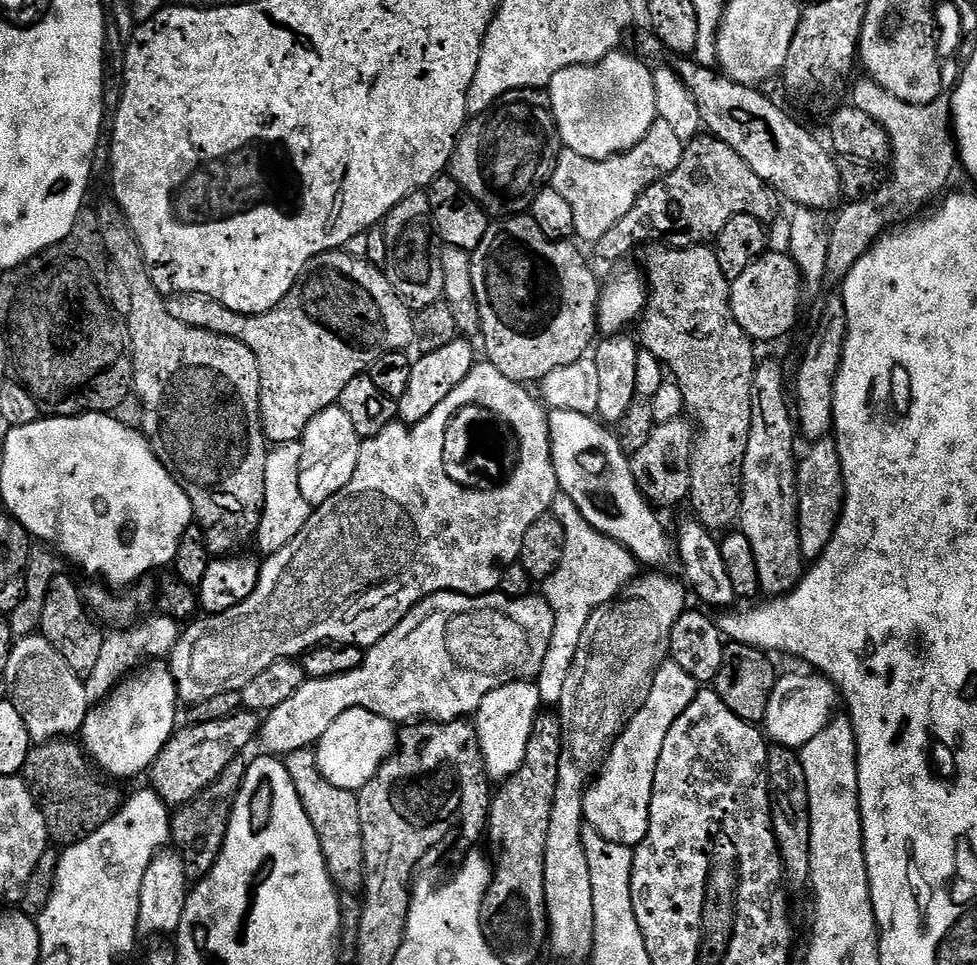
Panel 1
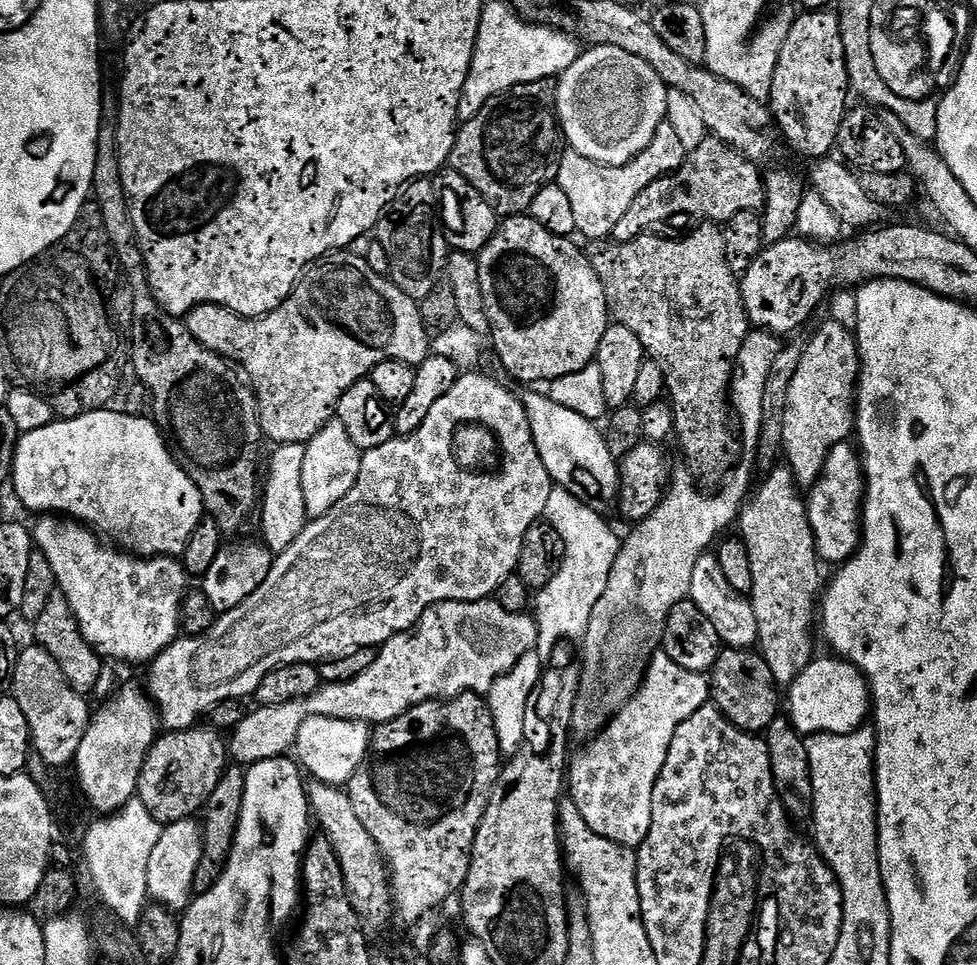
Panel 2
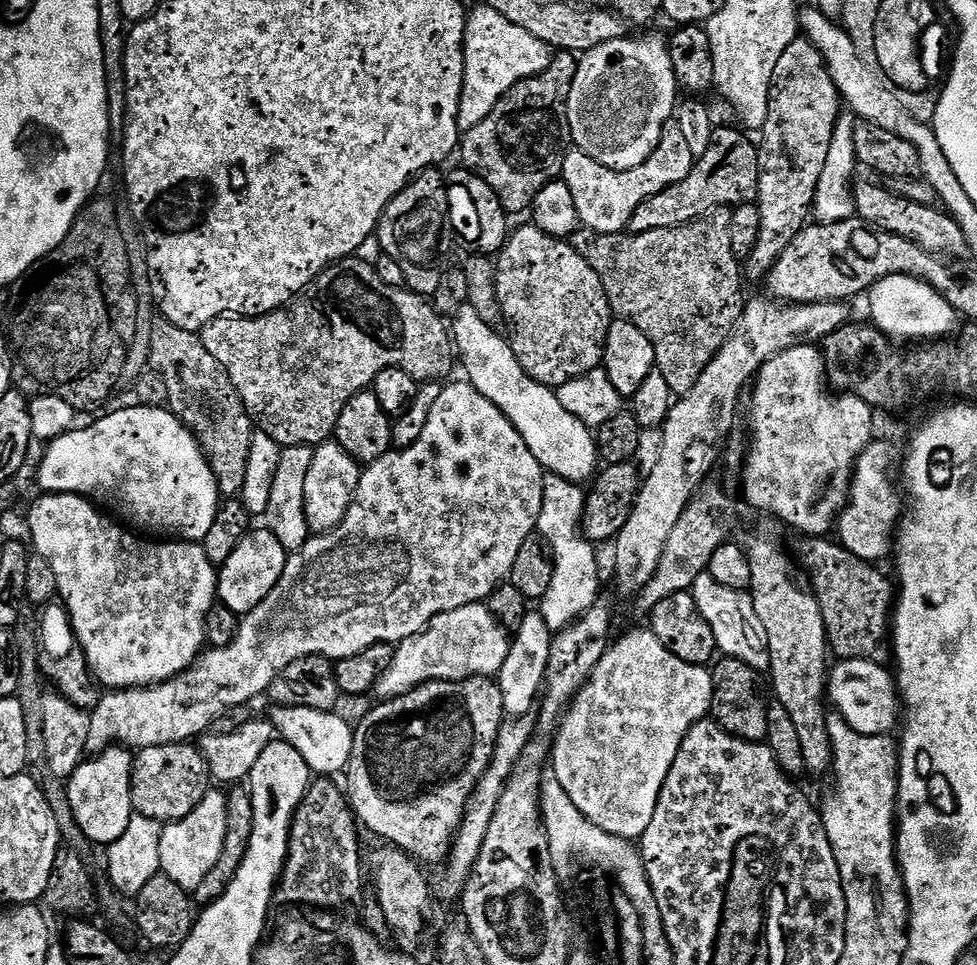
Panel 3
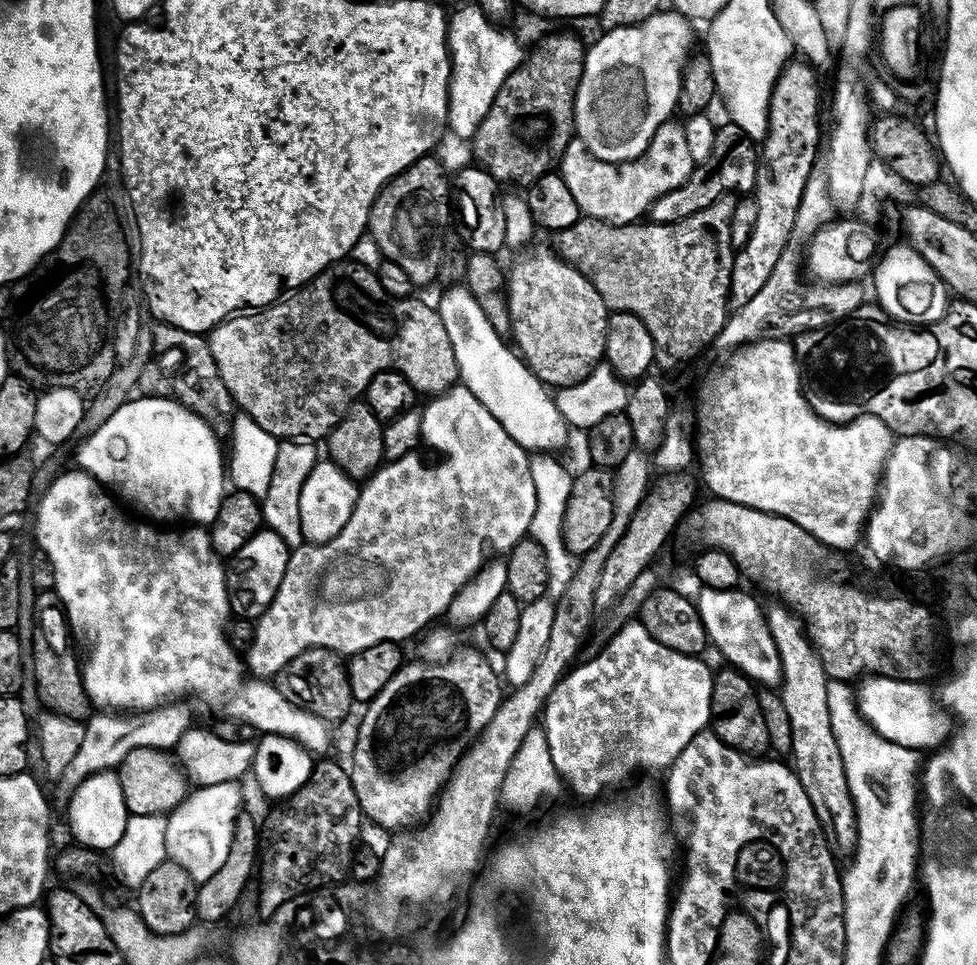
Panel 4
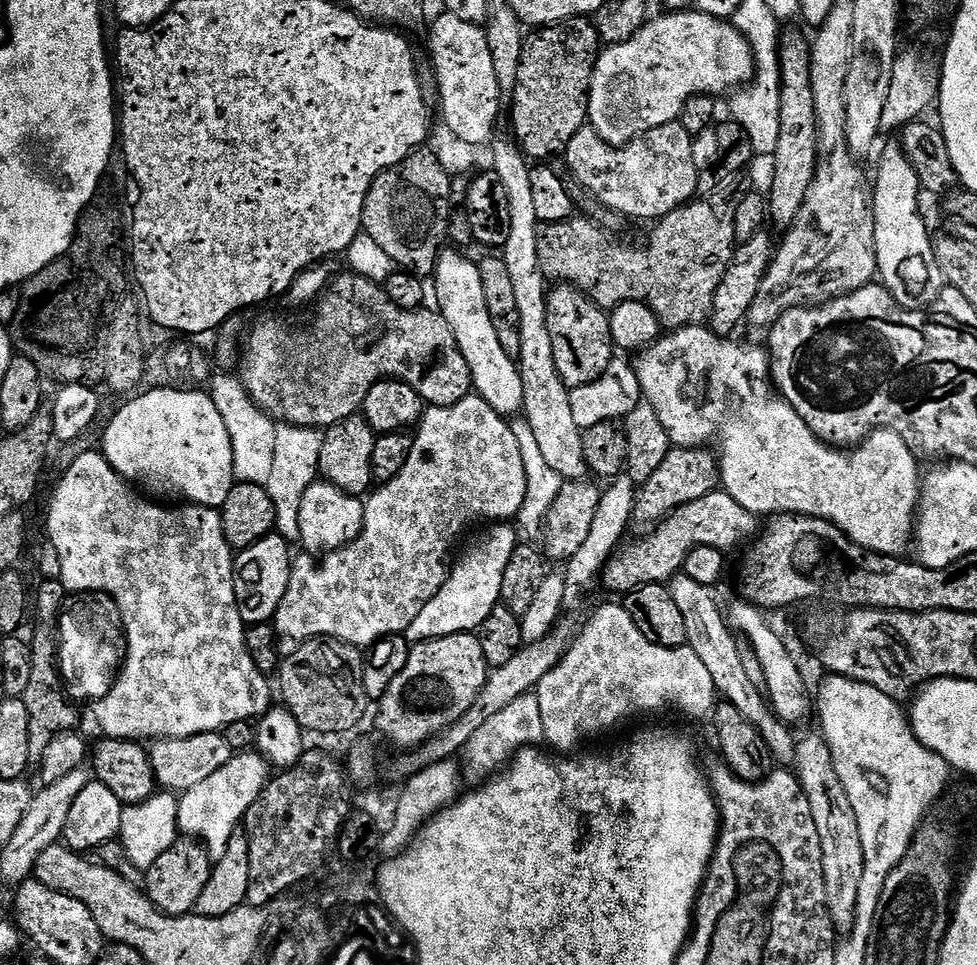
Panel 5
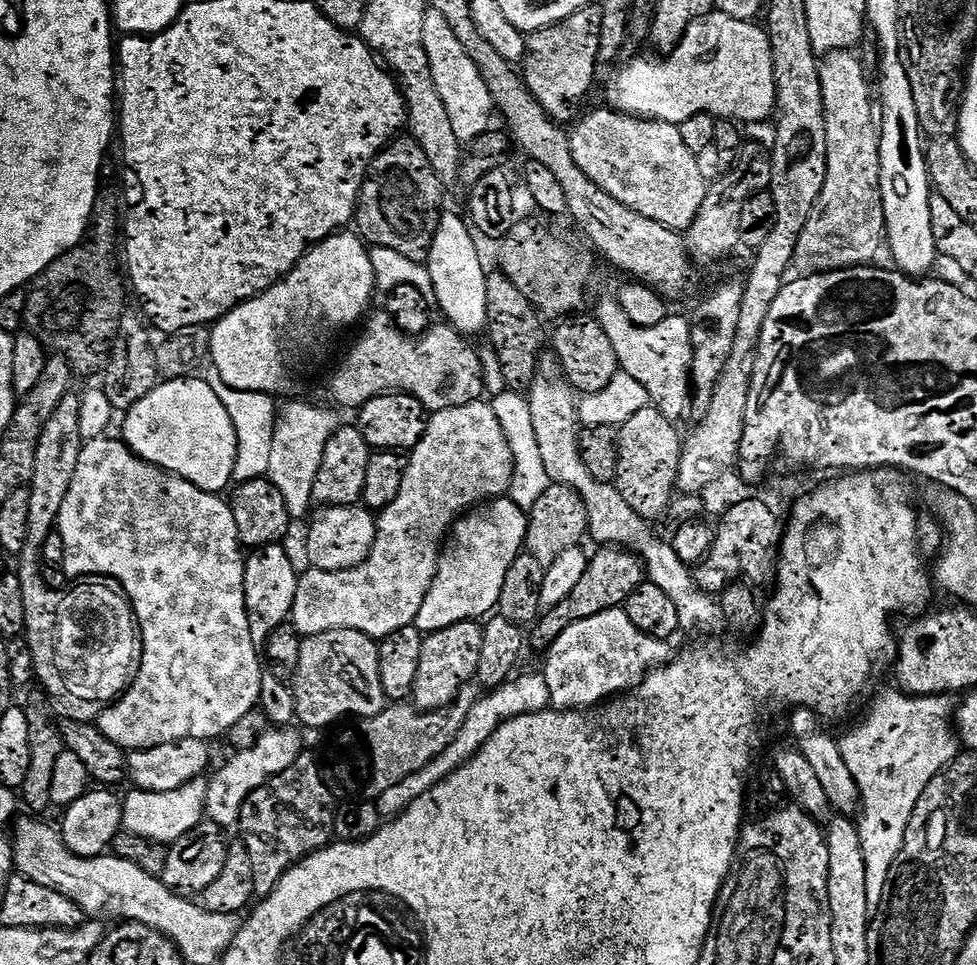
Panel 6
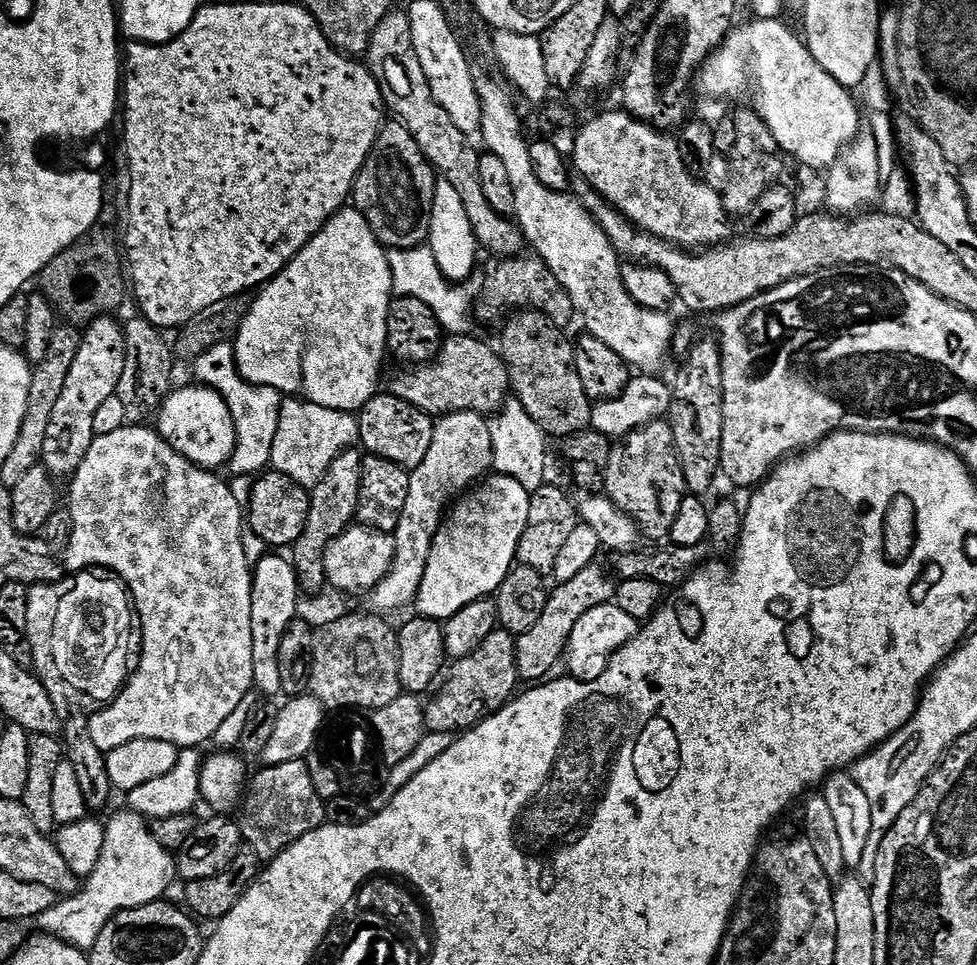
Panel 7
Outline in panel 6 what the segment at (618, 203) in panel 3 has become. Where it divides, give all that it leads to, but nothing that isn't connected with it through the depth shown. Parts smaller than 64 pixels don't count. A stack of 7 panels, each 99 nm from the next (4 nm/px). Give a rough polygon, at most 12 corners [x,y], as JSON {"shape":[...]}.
{"shape":[[608,106],[570,135],[586,178],[673,230],[706,202],[677,125]]}

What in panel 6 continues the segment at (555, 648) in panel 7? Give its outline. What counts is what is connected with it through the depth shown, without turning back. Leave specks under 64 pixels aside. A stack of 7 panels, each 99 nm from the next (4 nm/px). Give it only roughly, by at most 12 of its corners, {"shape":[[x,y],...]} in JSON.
{"shape":[[616,545],[594,552],[569,597],[530,634],[540,652],[568,625],[621,607],[645,581],[643,561]]}

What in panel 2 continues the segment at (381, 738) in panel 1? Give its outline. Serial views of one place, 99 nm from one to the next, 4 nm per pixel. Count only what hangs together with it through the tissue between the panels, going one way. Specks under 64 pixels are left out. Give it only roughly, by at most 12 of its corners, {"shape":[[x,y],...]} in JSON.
{"shape":[[314,716],[294,749],[321,784],[347,785],[370,751],[363,720]]}

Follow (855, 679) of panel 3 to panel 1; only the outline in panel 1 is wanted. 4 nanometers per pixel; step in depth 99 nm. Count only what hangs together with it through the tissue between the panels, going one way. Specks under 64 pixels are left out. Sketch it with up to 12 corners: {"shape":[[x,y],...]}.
{"shape":[[781,675],[762,721],[799,750],[835,715],[828,677]]}

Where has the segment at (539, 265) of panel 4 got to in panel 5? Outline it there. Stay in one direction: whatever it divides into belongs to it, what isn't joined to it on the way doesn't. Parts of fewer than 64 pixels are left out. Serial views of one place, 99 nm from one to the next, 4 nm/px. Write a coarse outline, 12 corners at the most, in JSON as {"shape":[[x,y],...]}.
{"shape":[[571,284],[549,291],[554,362],[569,389],[606,374],[608,318]]}

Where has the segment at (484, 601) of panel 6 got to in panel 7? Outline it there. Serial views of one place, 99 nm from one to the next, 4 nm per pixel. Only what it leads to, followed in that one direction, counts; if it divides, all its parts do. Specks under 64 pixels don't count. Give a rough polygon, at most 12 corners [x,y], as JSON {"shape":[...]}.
{"shape":[[492,474],[451,505],[416,592],[443,622],[517,563],[532,492]]}

